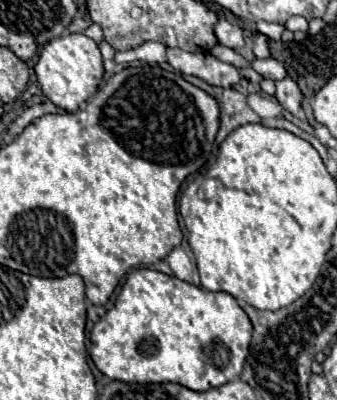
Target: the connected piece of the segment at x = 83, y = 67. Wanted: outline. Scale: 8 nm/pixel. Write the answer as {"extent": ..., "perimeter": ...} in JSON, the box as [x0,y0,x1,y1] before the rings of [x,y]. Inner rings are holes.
{"extent":[35,34,103,112],"perimeter":[[[67,34],[51,40],[41,48],[39,62],[35,64],[35,74],[43,94],[59,108],[67,112],[77,112],[79,106],[95,94],[103,80],[103,60],[99,46],[85,34]]]}

